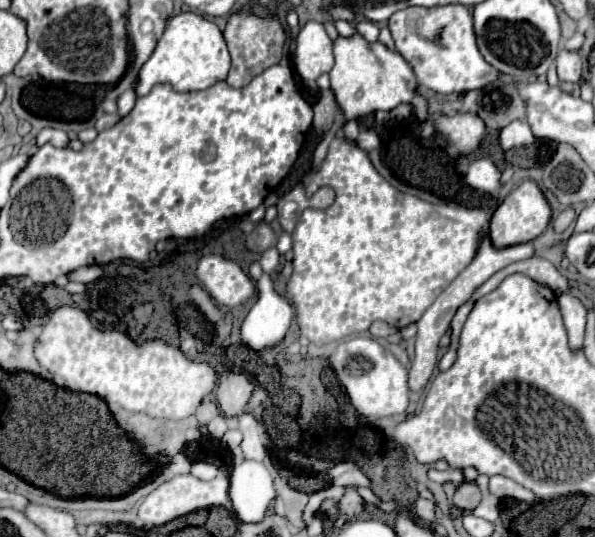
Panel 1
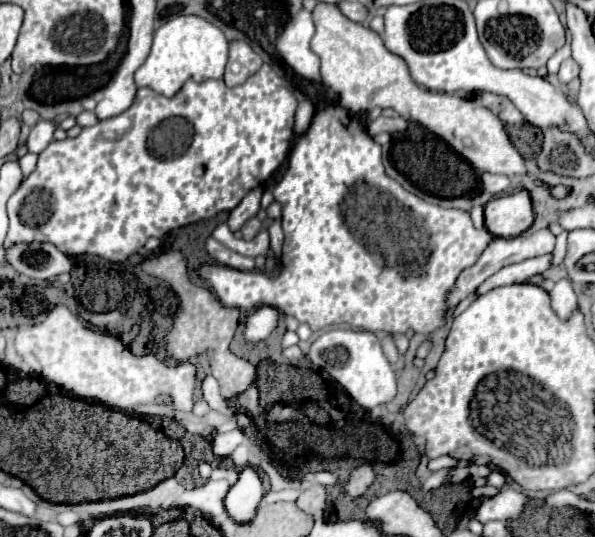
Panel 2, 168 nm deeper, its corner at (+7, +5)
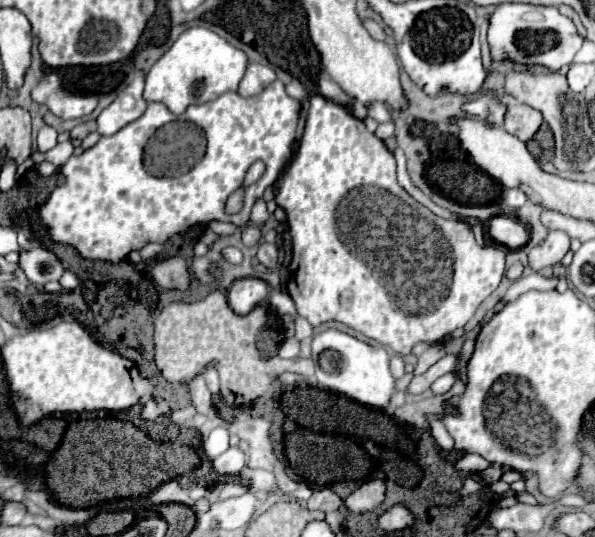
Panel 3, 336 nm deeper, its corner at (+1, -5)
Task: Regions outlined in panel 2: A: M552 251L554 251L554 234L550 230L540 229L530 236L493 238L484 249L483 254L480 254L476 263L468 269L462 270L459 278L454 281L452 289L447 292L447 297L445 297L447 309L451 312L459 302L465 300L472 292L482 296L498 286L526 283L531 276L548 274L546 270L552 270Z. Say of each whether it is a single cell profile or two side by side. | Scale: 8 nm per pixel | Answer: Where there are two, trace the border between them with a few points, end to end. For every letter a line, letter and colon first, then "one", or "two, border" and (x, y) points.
A: two, border (550, 255), (545, 253), (504, 265), (492, 273), (475, 291)

